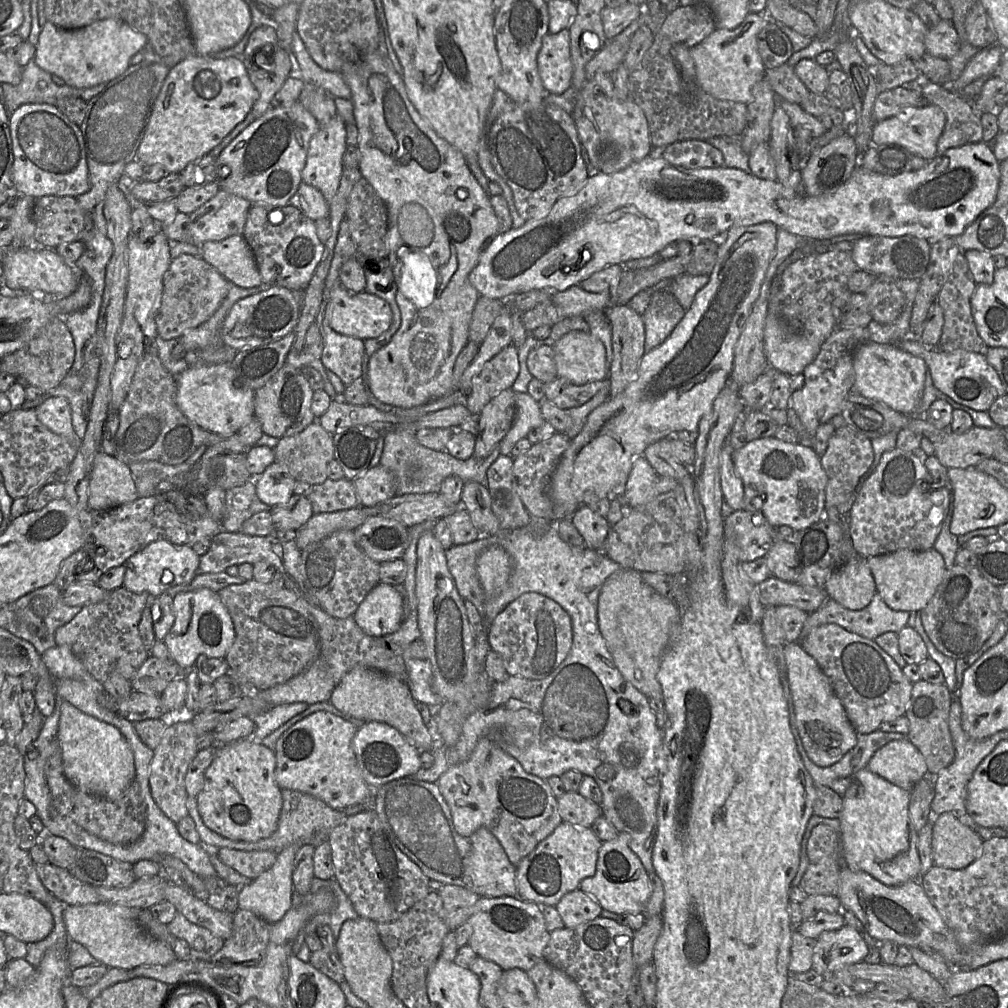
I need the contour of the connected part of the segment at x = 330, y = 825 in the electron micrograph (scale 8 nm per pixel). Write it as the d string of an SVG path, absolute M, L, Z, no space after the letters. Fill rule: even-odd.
M282 789L283 805L280 812L278 827L276 831L269 837L256 842L235 841L225 838L216 832L209 829L203 822L197 806L197 797L187 796L187 810L189 815L195 822L196 830L199 833L201 842L204 845L213 845L223 848L245 850L245 851L264 851L271 850L280 853L283 849L293 843L311 844L315 847L319 846L324 841L328 841L330 833L338 825L343 823L347 815L344 811L334 809L327 805L322 800L297 790Z

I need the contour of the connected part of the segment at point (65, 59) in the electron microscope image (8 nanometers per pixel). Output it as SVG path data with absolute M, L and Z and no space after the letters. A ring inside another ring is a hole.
M116 18L98 20L80 29L62 29L46 21L36 45L34 61L38 67L64 80L66 85L83 89L107 84L121 76L130 66L131 58L148 43L147 36Z

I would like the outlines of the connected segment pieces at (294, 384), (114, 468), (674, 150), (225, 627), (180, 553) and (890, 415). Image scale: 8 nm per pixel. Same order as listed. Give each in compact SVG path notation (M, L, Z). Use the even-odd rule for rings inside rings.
M286 362L263 387L255 391L254 413L263 434L281 439L300 433L314 422L317 418L311 409L313 392L301 369Z
M98 451L94 457L88 487L88 507L92 512L103 512L139 497L129 465Z
M685 140L665 147L661 155L669 164L685 169L724 166L722 153L706 141Z
M200 588L177 593L173 597L173 611L174 622L163 641L175 663L183 669L191 669L199 655L225 659L235 640L235 629L217 592Z
M165 540L152 542L126 560L122 587L133 593L148 592L158 597L168 588L189 584L197 575L199 558L189 545L172 544Z
M851 391L843 403L842 416L845 426L834 431L826 452L820 457L827 476L825 509L837 507L853 494L860 478L869 470L874 460L871 440L892 431L910 429L921 433L932 443L940 441L949 429L939 429L925 419L925 414L905 415L889 408L884 403L866 398Z

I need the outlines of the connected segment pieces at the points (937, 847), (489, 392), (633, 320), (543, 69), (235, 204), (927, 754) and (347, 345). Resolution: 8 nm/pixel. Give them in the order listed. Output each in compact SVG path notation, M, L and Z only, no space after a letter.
M944 812L934 816L932 856L934 865L959 870L973 863L978 857L984 840L972 828L964 825L953 812Z
M510 344L485 363L481 372L472 379L471 391L466 398L466 406L472 415L479 416L486 404L498 393L512 388L520 370L518 348Z
M628 305L601 311L611 326L612 362L609 368L609 398L620 394L635 378L645 354L643 316Z
M568 28L543 36L537 67L547 94L560 95L572 85L573 64Z
M220 189L213 198L189 214L192 243L200 247L207 241L242 235L251 207L248 200Z
M921 680L913 684L911 698L905 712L909 720L908 739L923 755L928 769L927 775L934 777L955 758L955 747L949 730L951 704L952 694L945 684L931 684Z
M322 291L316 324L323 338L321 361L327 370L336 374L347 386L361 379L364 340L343 335L331 328L326 317L329 297Z

